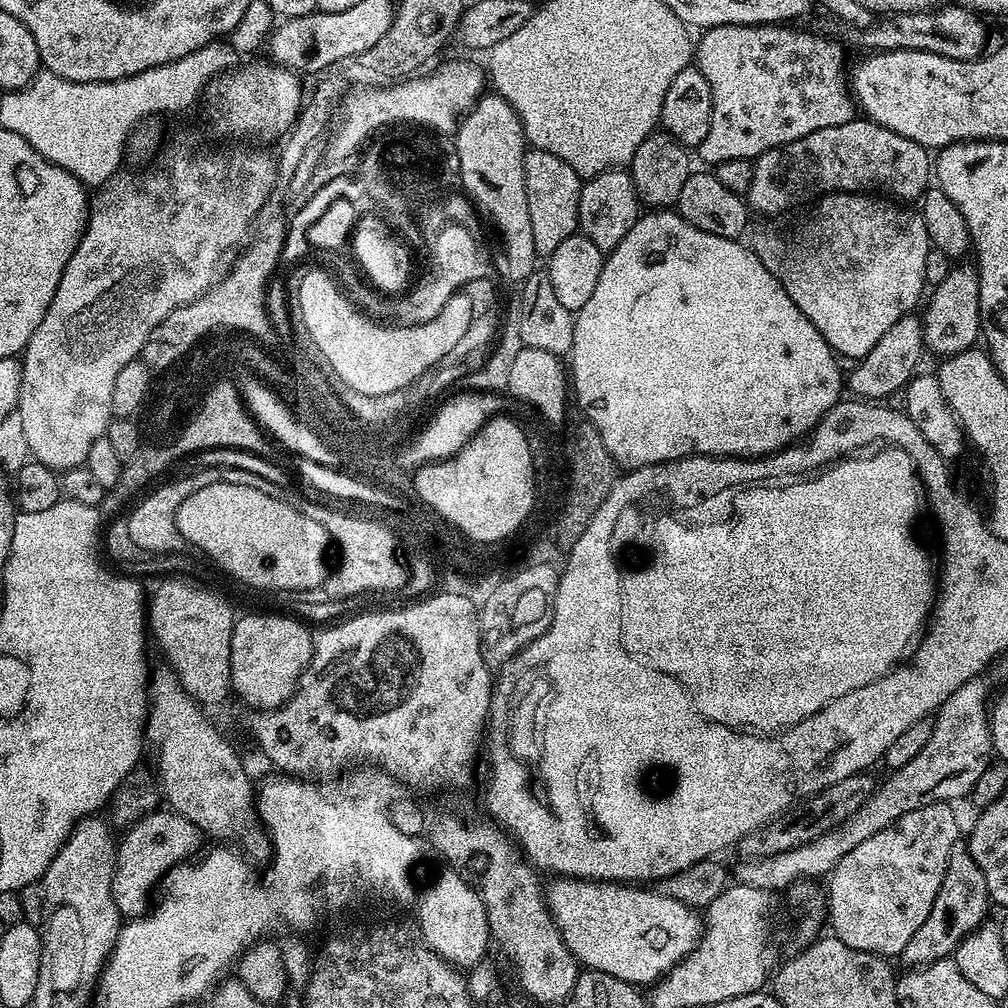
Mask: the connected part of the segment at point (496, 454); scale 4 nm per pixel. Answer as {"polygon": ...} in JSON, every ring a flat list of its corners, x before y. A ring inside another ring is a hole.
{"polygon":[[500,414,481,425,452,456,423,465,418,470,418,486,459,528,468,528,485,542,504,540,515,534,516,527,528,524,524,512,532,504,532,464,528,464,524,436,512,428,511,418]]}

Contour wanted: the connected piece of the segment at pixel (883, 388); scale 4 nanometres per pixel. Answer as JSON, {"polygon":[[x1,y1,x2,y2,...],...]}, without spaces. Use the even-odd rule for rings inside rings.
{"polygon":[[909,314,903,316,862,358,855,361,856,369,847,373,846,388,853,397,869,402,884,402,896,391,899,393,912,377,916,376,915,366,918,356,926,351,924,346,924,330,919,315]]}

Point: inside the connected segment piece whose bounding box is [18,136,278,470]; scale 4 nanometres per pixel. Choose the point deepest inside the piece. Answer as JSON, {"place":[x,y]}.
{"place":[155,240]}

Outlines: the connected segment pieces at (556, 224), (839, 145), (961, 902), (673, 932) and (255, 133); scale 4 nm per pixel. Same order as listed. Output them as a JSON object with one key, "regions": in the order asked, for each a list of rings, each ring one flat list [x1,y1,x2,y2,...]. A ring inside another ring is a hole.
{"regions":[[[529,147,524,154,526,170,526,202,530,206,530,227,534,234,534,250,537,257,547,258,566,242,566,238,577,235,578,198,582,178,558,154,546,154,546,150]],[[853,118,842,126,814,130,806,138,756,157,746,203,753,213,780,216,829,192,887,194,900,202,916,202,928,191,933,168,929,149,918,142,910,142,910,138,902,138,902,134,894,134,873,120]],[[957,842,952,845,950,850,950,862,946,866,946,874,942,886,938,890,938,898,934,898,934,906,930,910,930,914,926,918,926,922,922,922,922,926,918,926,914,938,910,938,910,942,906,942,906,950,902,954,902,960,908,963,908,966,923,966,932,964,936,960,949,959,955,953,956,947,962,943,975,928,979,928,985,923,984,916,990,909,990,897,988,887,986,886,986,878,982,878,982,870,978,868,978,862,974,862,972,855,968,853,968,845,964,842]],[[556,878,551,882,553,884,546,888,548,908,566,946,585,969,613,976,627,984,651,986,667,976,673,966,685,960,700,942,702,920,697,909,687,908,682,902,670,898,662,891,648,886,603,880]],[[265,62,265,64,241,63,230,72,223,72,217,76,206,89,206,101,208,100,208,112,216,123,220,132,228,136,249,136,252,140,276,140,279,141,285,134,291,132,292,124,296,121,296,115,300,112,302,92,300,96,301,77,288,68,282,68,278,64]]]}

